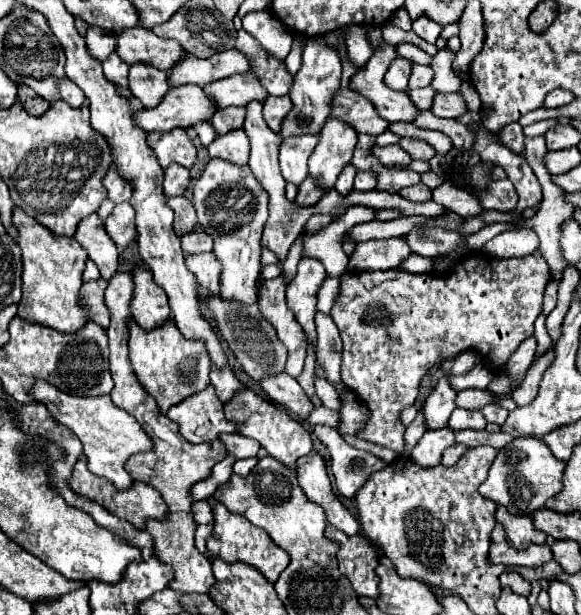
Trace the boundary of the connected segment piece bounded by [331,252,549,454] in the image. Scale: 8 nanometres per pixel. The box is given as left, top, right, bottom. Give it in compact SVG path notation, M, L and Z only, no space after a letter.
M475 252L475 258L461 258L449 276L409 274L405 270L367 270L361 274L343 274L341 292L331 308L331 318L343 340L341 380L369 410L369 418L357 436L399 454L403 450L405 432L399 416L407 406L413 406L419 382L431 366L451 360L467 350L481 354L493 368L505 366L515 348L533 334L533 322L541 312L547 282L547 262L539 256L539 252L507 260Z

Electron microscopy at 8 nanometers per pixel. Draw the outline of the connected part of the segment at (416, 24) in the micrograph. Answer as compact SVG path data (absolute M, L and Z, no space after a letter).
M421 16L421 18L413 20L413 32L415 32L419 38L423 38L425 42L431 42L431 44L433 44L433 42L439 38L441 28L439 28L431 18Z

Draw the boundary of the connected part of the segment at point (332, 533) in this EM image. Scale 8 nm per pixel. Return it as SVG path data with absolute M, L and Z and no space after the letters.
M327 526L325 536L341 544L337 552L339 572L351 582L355 594L379 598L379 576L375 574L375 568L379 564L377 548L363 534L347 536L335 526Z

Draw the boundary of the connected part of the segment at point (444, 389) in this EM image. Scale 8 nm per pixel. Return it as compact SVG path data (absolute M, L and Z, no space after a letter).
M441 378L433 388L433 392L425 398L421 408L427 430L437 430L447 426L451 410L453 410L453 390L447 384L447 378Z

